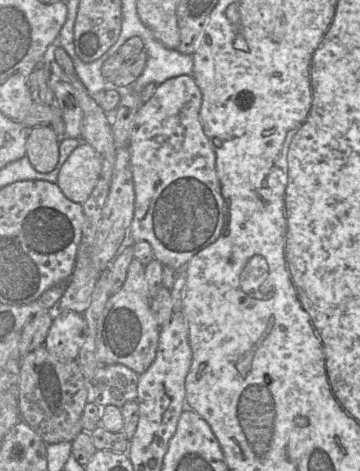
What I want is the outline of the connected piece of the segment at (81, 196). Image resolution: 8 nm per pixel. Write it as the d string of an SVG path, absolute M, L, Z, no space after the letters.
M81 142L62 165L57 185L69 200L83 204L101 174L101 160L94 148Z

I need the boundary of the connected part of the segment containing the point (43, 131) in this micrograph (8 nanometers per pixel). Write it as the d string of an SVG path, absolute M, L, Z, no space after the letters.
M49 125L28 129L26 155L36 171L48 173L55 169L59 159L59 144Z

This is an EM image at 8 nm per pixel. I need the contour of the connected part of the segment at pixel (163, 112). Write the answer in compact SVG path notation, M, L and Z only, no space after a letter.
M180 75L170 78L156 86L152 97L142 103L133 120L128 147L130 151L131 172L133 176L135 205L132 223L129 229L129 235L133 242L147 241L153 250L154 258L164 266L171 266L178 271L184 271L189 261L200 251L208 247L219 237L220 231L225 220L225 202L222 196L221 183L216 167L216 158L203 129L200 119L200 110L202 104L202 93L198 87L193 75Z

